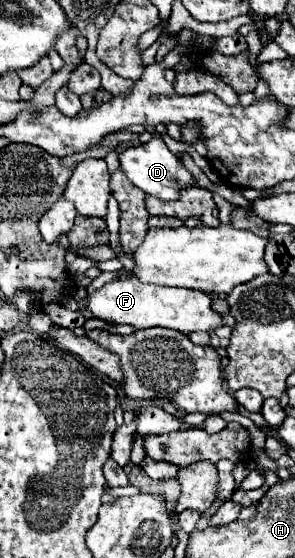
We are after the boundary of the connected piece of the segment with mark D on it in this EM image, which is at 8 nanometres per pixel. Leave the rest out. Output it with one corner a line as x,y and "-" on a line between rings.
154,137
144,145
134,145
134,147
126,147
120,153
120,169
124,171
124,175
136,185
140,187
144,193
154,195
158,199
164,201
176,201
176,197
180,197
182,189
194,187
198,181
196,177
182,165
182,161
178,159
178,155
174,155
162,137

